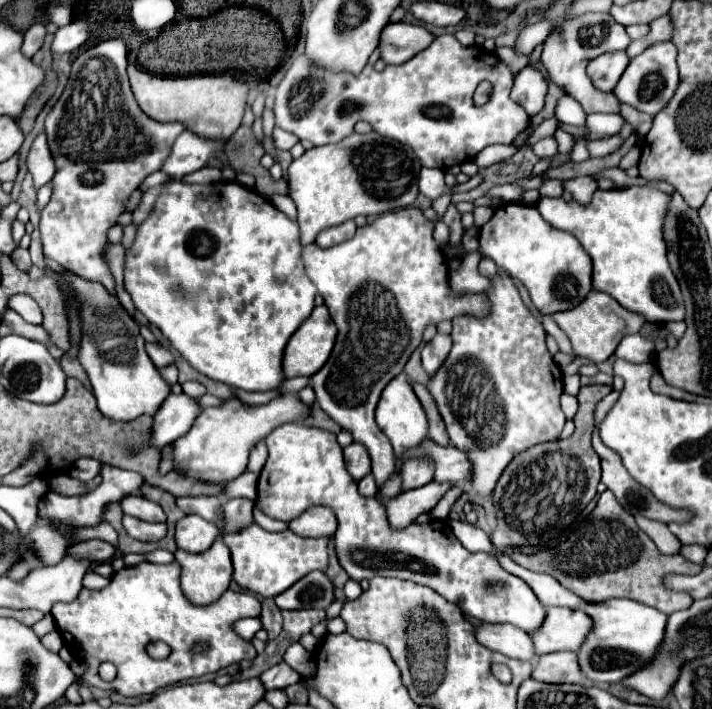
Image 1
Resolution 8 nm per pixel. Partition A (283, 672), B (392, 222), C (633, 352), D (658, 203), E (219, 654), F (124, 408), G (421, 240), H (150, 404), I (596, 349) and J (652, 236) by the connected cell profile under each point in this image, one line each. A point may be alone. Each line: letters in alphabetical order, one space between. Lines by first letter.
A
B G
C
D J
E
F H
I

